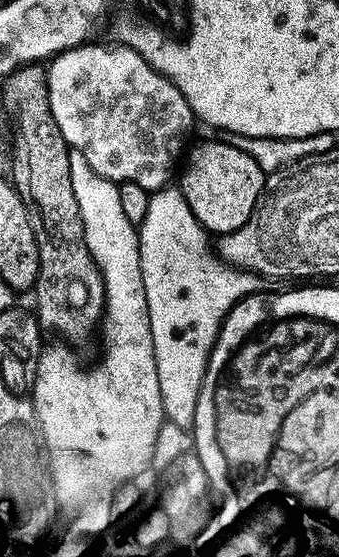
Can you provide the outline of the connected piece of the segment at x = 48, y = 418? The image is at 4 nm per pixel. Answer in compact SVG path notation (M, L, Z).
M71 150L69 155L71 164L71 178L73 179L73 195L77 195L77 203L81 207L81 223L85 227L85 243L89 243L89 251L97 263L97 267L103 276L103 290L105 291L106 303L103 305L103 320L101 322L101 337L103 333L103 358L96 363L92 369L82 369L79 361L74 357L70 348L62 344L48 344L39 354L39 366L35 372L35 388L33 390L33 404L35 407L35 420L39 422L39 432L45 450L47 468L51 475L51 486L55 489L55 498L59 504L60 514L64 518L75 521L75 529L79 533L84 533L87 537L104 536L113 525L111 515L111 504L113 495L117 487L121 484L119 477L119 465L127 465L128 478L135 479L135 476L147 469L151 464L151 455L155 440L157 440L158 429L165 420L163 415L163 404L161 403L161 387L157 384L157 359L153 355L153 331L149 331L149 303L145 303L145 283L141 279L141 259L139 258L139 235L137 227L125 219L125 211L121 207L121 197L119 195L119 186L114 181L105 179L85 163L85 155L81 151Z

